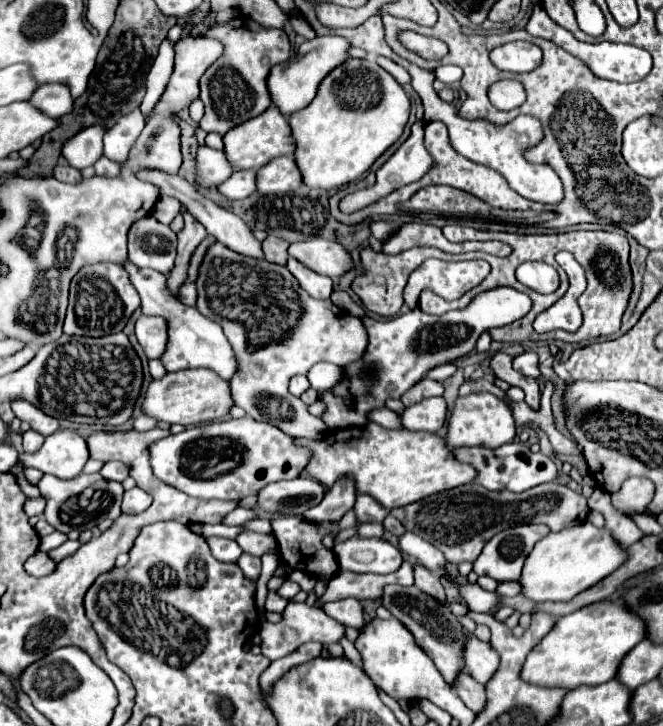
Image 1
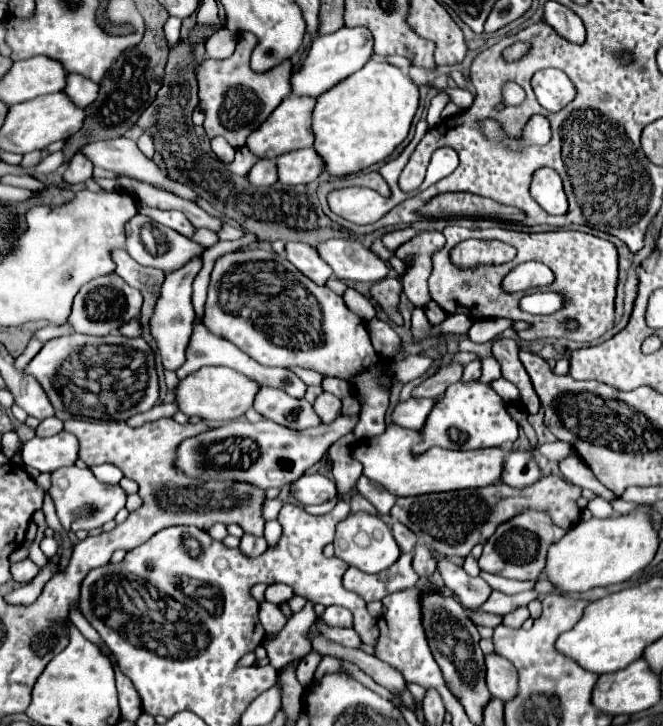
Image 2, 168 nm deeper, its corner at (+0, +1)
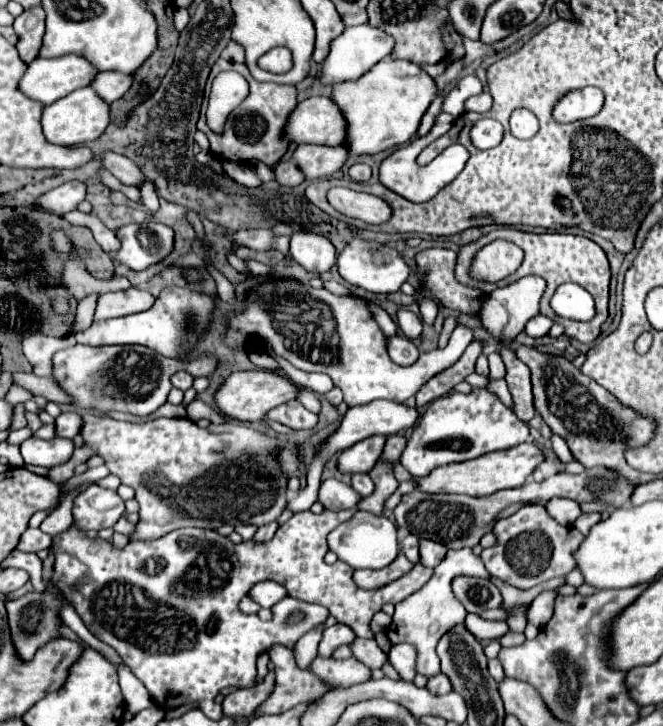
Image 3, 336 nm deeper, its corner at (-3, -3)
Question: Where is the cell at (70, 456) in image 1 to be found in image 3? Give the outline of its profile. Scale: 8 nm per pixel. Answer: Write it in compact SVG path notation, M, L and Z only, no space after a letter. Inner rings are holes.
M31 437L21 443L21 455L25 459L25 465L41 465L47 469L67 463L73 451L75 451L75 443L61 437L53 437L49 441Z

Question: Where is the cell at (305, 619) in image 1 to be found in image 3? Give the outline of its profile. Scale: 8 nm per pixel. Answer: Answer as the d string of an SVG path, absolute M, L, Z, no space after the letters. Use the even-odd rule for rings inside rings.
M357 637L349 647L353 651L353 657L357 657L357 661L361 661L363 665L367 665L371 669L379 669L387 659L387 655L379 649L375 639L359 639Z

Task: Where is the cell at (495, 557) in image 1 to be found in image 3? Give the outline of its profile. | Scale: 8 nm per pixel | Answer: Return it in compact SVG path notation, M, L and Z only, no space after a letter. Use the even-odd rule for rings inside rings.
M525 505L515 515L497 521L493 527L493 535L497 539L495 545L483 549L481 553L485 569L493 577L517 589L529 589L537 583L543 583L553 577L563 577L569 571L573 571L575 559L571 553L583 541L583 535L571 525L571 543L569 543L569 527L557 523L541 505Z

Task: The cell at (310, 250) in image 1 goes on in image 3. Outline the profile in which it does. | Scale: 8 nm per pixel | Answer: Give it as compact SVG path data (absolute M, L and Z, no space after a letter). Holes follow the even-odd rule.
M353 239L351 243L347 243L347 247L337 257L337 269L347 283L371 293L395 293L409 277L409 267L395 249L361 239Z

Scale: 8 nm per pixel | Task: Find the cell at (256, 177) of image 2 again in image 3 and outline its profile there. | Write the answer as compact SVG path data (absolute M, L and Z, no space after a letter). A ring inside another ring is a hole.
M279 161L273 167L273 173L275 173L275 181L283 187L295 187L295 185L303 183L303 175L293 161Z

